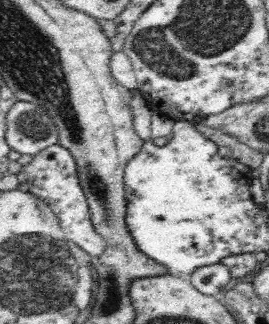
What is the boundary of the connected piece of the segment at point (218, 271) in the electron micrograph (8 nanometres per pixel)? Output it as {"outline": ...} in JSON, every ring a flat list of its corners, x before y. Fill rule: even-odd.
{"outline":[[224,263,200,266,191,272,191,283,204,294,220,296,234,281,230,269]]}

